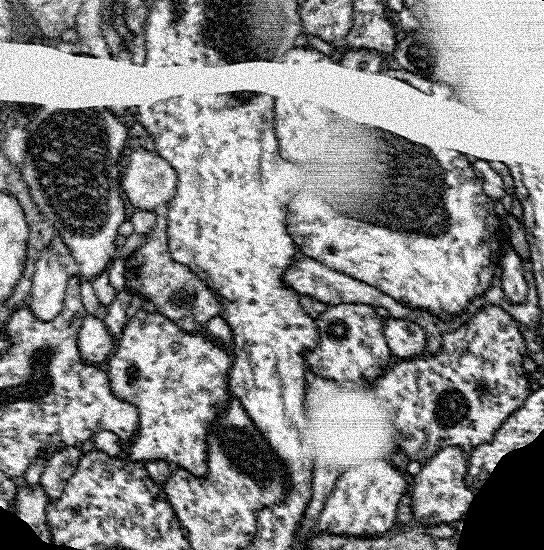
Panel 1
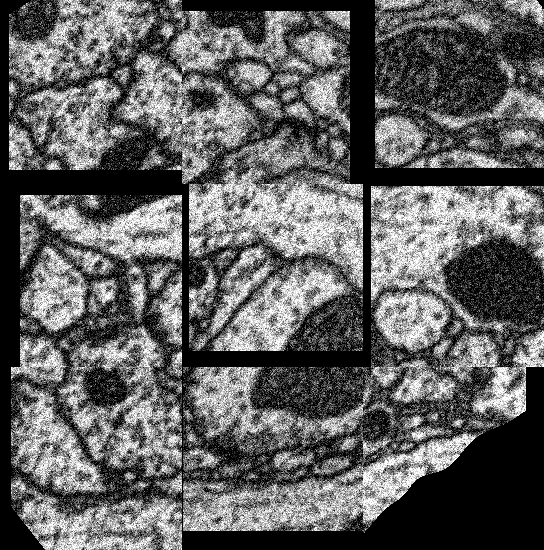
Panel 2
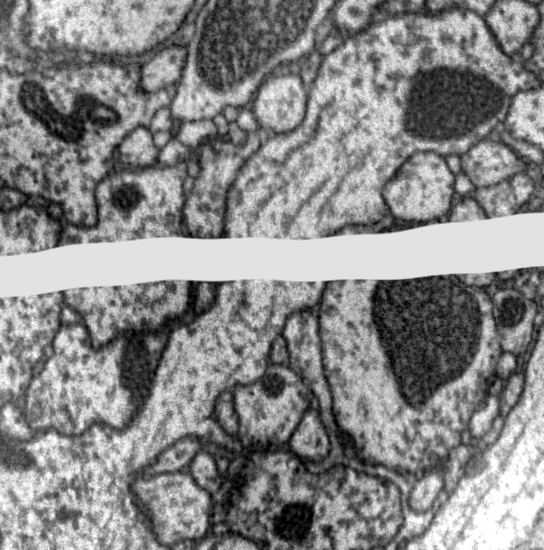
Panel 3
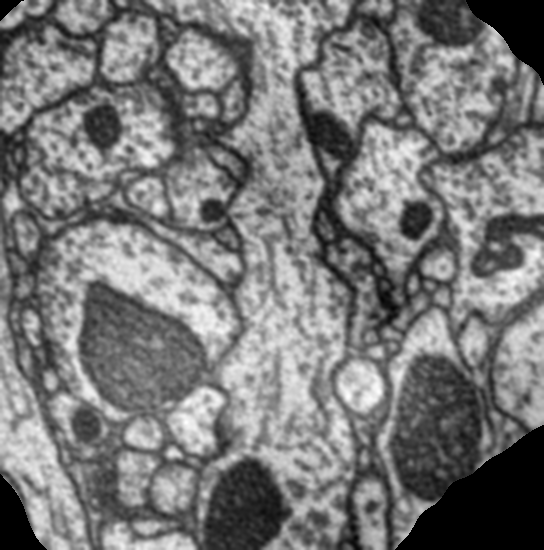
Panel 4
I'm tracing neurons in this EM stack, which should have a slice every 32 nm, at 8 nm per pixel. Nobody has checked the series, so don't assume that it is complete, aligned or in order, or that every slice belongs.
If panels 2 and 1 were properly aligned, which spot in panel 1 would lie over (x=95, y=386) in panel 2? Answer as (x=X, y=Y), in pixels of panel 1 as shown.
(x=454, y=414)

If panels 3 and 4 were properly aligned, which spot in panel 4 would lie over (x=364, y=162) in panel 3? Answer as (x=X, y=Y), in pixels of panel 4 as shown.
(x=261, y=402)

